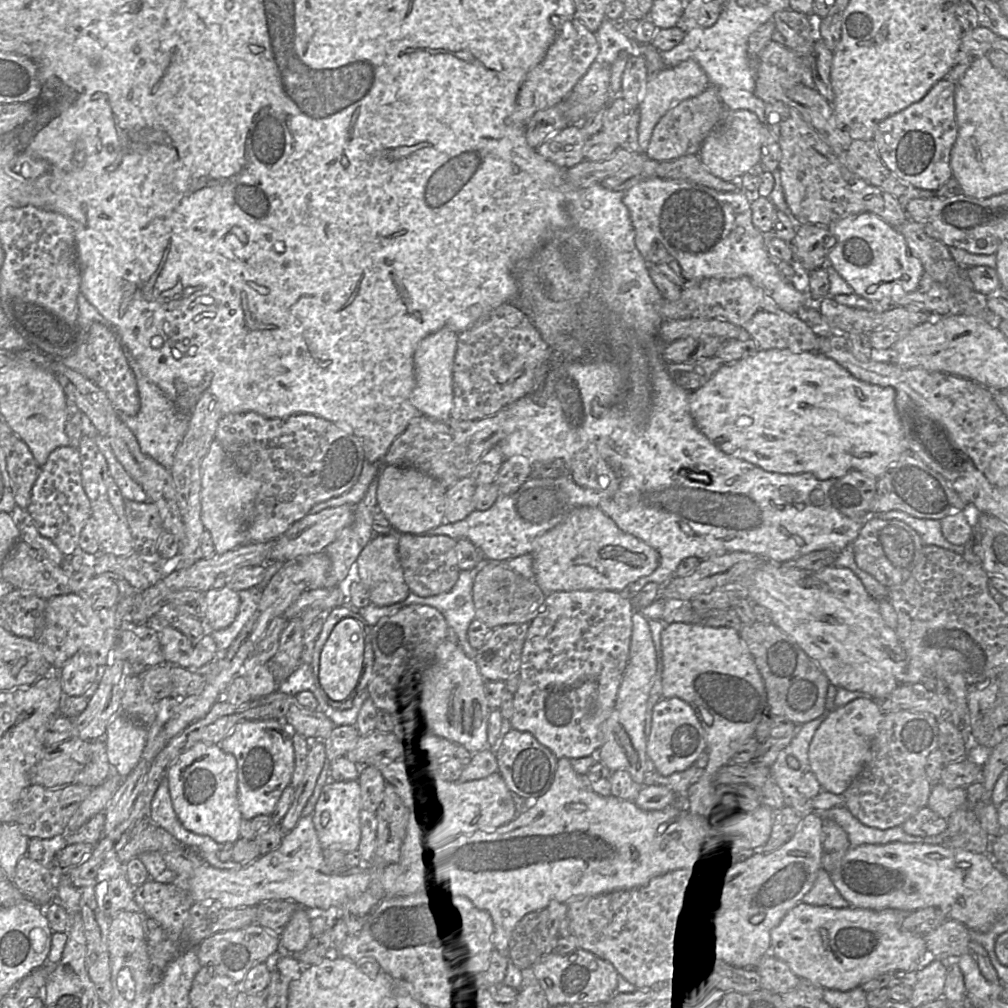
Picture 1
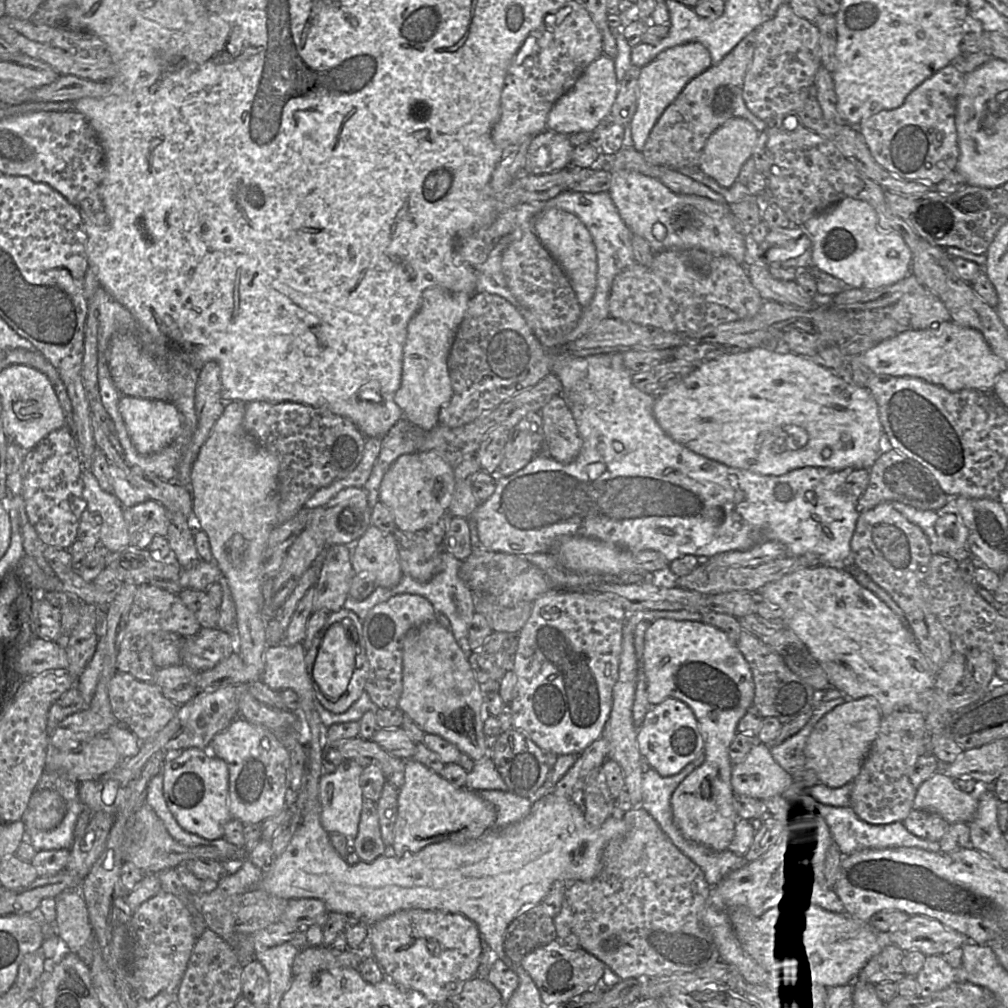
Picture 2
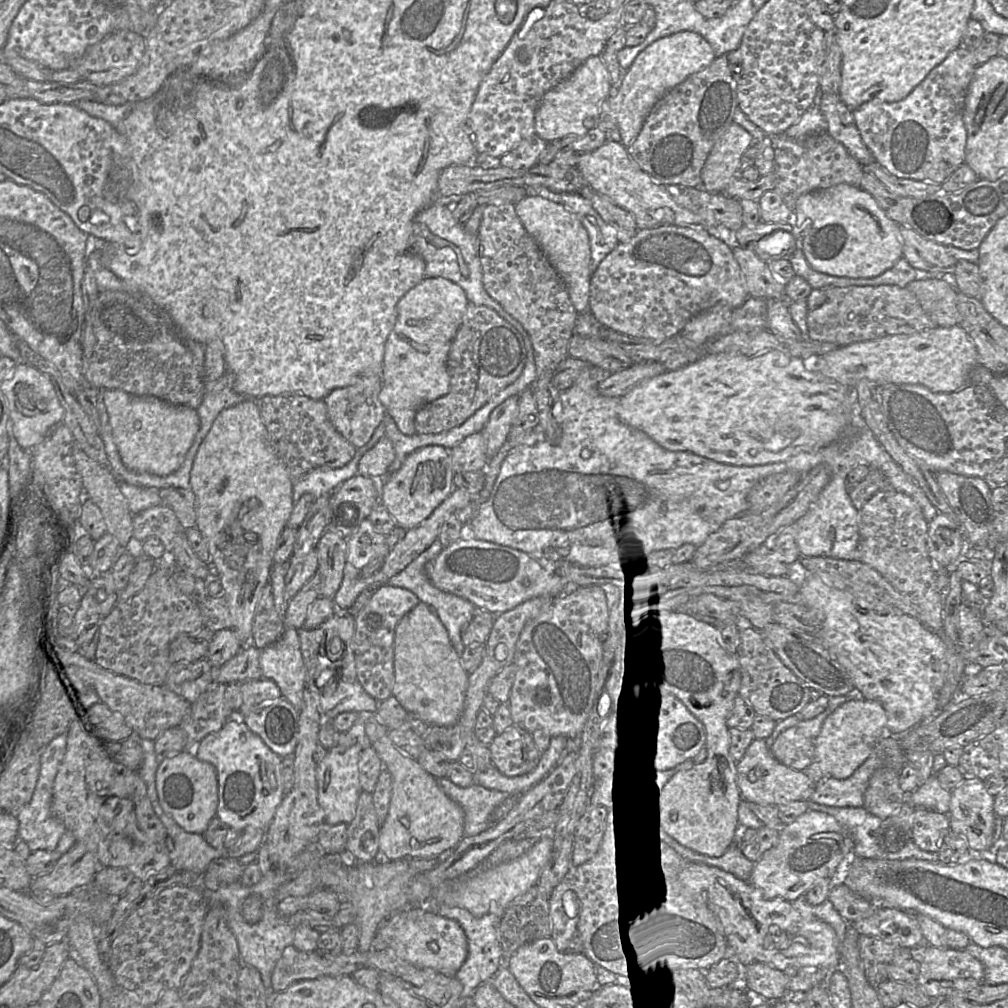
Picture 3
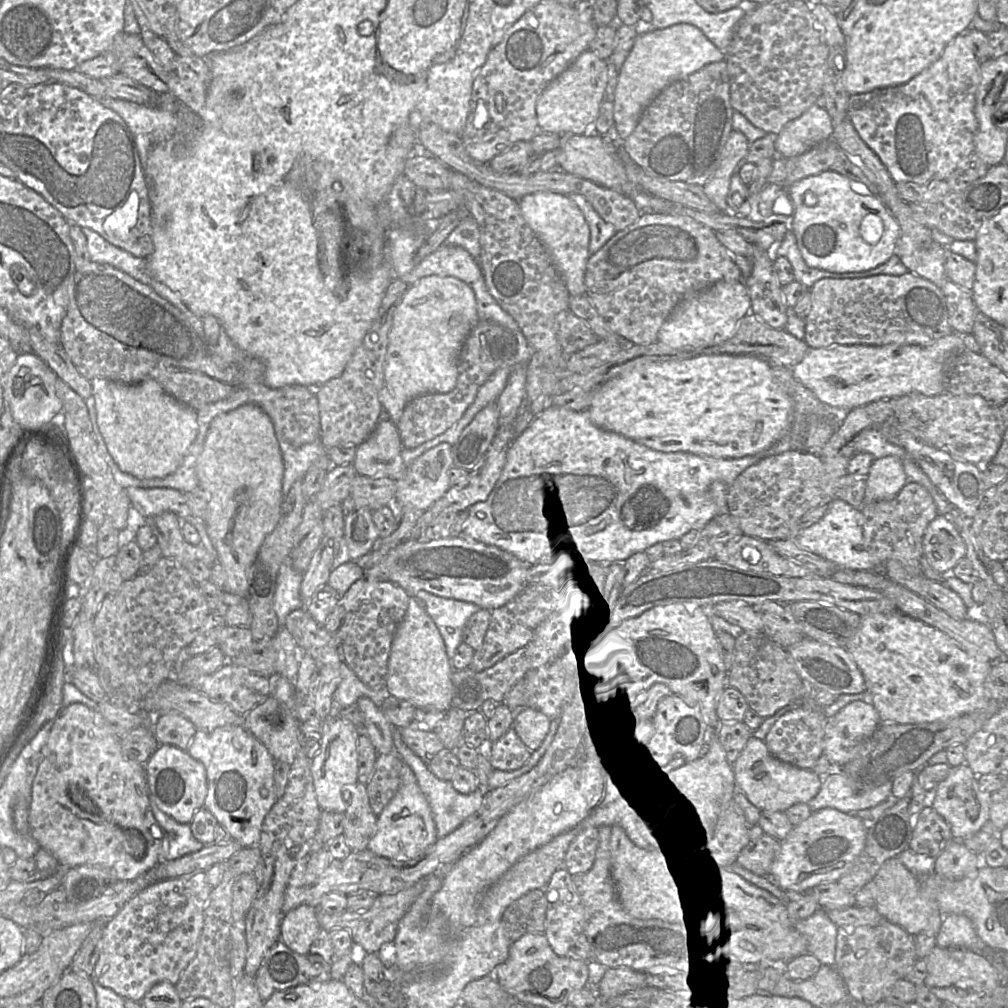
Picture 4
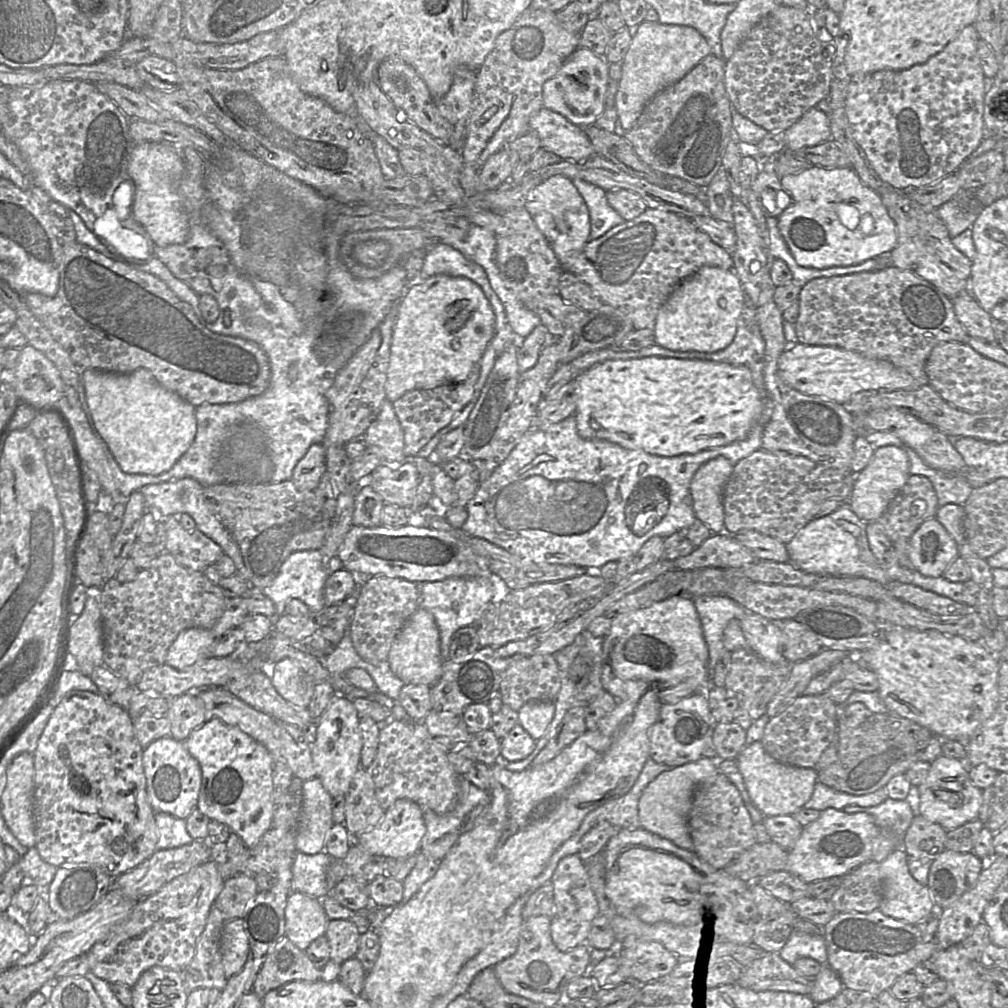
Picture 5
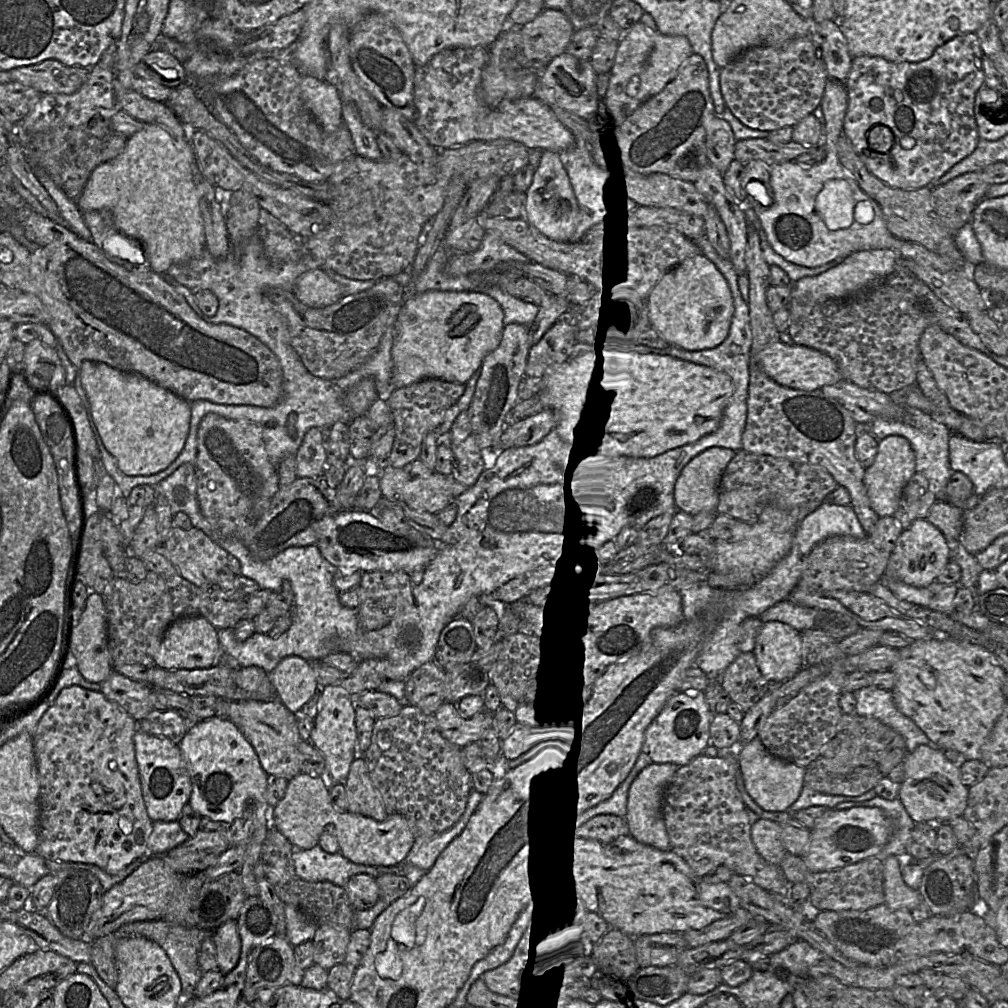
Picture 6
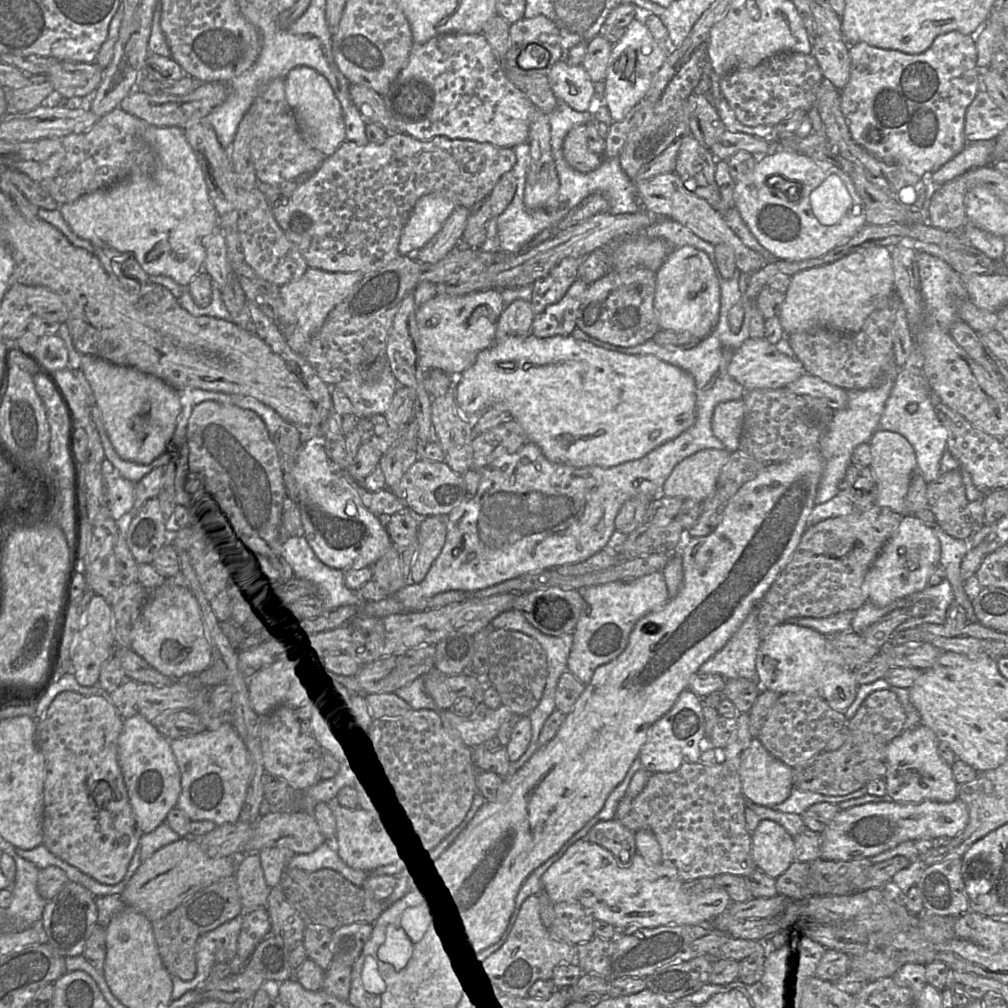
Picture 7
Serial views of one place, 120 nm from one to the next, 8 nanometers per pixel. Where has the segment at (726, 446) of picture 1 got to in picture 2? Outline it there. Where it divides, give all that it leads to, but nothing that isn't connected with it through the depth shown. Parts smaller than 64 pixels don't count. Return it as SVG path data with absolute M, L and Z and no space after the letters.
M768 346L734 350L714 360L699 364L683 380L663 395L656 397L653 414L663 431L689 450L729 467L745 469L762 475L780 476L789 471L808 466L825 467L836 471L846 468L869 470L884 450L885 433L880 421L877 402L870 390L853 383L847 383L831 370L807 357L797 355L786 349L771 349Z

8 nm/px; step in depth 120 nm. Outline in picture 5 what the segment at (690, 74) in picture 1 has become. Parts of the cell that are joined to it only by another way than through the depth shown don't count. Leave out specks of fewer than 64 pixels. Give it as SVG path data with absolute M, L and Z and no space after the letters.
M643 21L634 27L629 49L622 61L621 77L615 96L615 109L618 120L625 131L630 130L641 115L647 103L659 92L683 78L703 58L711 54L705 38L694 28L683 25L664 25L659 22Z

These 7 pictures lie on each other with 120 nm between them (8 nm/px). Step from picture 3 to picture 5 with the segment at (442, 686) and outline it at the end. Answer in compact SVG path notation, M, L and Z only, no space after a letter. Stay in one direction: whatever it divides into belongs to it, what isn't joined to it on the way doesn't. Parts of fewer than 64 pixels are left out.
M418 607L392 643L388 662L392 672L405 684L434 686L442 676L444 660L440 650L440 632L431 613Z

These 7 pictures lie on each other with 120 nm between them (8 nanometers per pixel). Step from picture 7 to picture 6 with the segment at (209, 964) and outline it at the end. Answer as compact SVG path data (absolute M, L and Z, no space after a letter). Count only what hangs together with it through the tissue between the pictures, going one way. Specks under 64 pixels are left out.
M162 919L136 921L121 926L117 931L112 933L115 938L123 936L142 936L157 943L171 960L175 970L181 980L182 991L179 997L179 1007L186 1004L194 997L194 990L199 983L203 972L198 965L198 955L201 944L207 936L211 936L213 930L205 930L196 927L185 927L181 925L170 924Z

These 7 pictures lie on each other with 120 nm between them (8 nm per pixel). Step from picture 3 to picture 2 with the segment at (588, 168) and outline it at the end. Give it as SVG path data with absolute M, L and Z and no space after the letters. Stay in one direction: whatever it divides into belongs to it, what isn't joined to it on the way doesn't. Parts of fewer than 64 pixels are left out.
M618 170L610 173L611 185L608 193L620 217L633 235L638 235L648 242L654 253L669 249L698 248L714 255L730 256L742 265L745 263L748 237L742 233L740 224L730 210L730 204L702 196L677 194L659 180L635 171Z

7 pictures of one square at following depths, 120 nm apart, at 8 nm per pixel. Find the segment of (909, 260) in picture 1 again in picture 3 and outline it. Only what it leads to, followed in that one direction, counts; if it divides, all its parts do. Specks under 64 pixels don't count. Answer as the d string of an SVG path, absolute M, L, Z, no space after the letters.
M838 184L801 195L793 209L797 227L796 249L803 251L816 271L847 278L873 278L903 257L899 225L891 220L866 191Z

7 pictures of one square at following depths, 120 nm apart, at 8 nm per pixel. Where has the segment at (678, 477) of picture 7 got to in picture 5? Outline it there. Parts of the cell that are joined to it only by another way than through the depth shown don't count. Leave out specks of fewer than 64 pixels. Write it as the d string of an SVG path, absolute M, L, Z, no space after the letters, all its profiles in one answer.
M718 456L703 464L690 483L695 516L712 533L725 531L723 492L732 471L732 463Z

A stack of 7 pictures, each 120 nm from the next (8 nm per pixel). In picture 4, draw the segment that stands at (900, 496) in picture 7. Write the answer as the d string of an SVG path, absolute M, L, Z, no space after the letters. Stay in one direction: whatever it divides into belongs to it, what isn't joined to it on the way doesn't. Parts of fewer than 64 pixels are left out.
M894 456L874 459L865 479L863 505L893 499L907 483L902 462Z

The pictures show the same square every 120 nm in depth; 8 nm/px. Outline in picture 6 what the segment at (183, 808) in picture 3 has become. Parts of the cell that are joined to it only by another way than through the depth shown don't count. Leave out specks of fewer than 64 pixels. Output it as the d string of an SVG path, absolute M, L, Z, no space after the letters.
M139 729L134 734L135 758L146 811L154 821L174 821L181 816L192 792L192 782L178 744L165 736L154 736Z

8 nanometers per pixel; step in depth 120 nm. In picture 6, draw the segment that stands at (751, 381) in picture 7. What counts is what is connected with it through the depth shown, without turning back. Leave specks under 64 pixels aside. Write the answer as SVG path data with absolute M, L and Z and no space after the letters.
M779 341L771 343L755 356L755 364L776 383L791 389L815 391L825 385L844 380L830 356L816 349L796 344L786 345Z

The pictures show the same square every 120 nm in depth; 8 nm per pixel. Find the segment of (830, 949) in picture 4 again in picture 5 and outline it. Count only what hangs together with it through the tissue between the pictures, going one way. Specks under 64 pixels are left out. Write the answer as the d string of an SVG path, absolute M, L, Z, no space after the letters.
M821 929L821 933L818 934L793 931L779 955L790 964L793 964L799 958L809 957L818 961L821 965L826 965L828 955L823 930Z

